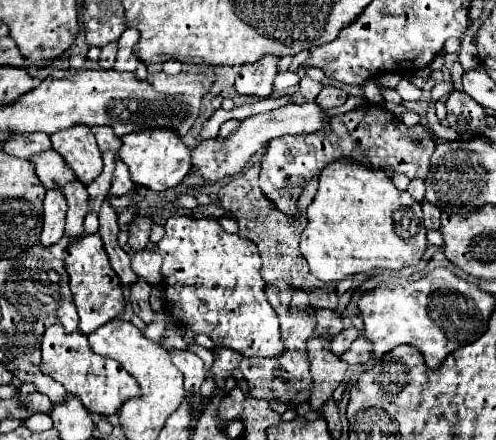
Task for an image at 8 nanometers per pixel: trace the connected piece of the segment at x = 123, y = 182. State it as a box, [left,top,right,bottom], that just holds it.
[111,159,133,195]

